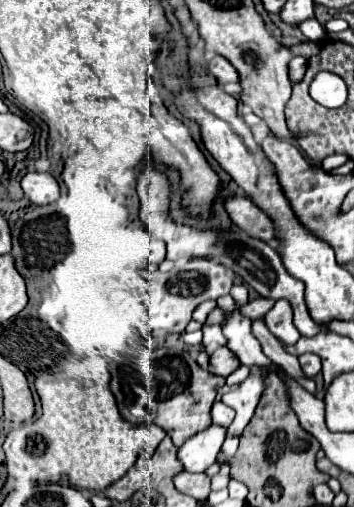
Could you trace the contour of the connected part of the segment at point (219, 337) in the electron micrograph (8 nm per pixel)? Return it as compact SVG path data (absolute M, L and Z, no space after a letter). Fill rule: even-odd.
M219 325L203 327L203 347L207 349L207 353L213 353L215 347L221 347L221 345L227 345L227 339L221 333L221 327Z

